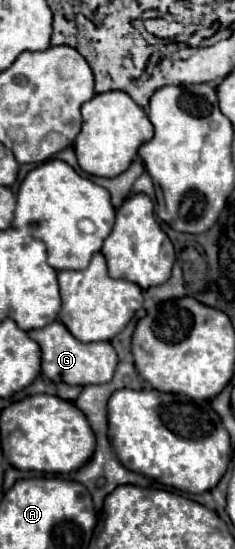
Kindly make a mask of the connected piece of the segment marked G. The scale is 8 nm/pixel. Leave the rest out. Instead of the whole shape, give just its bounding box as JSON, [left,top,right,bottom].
[29,322,117,386]

